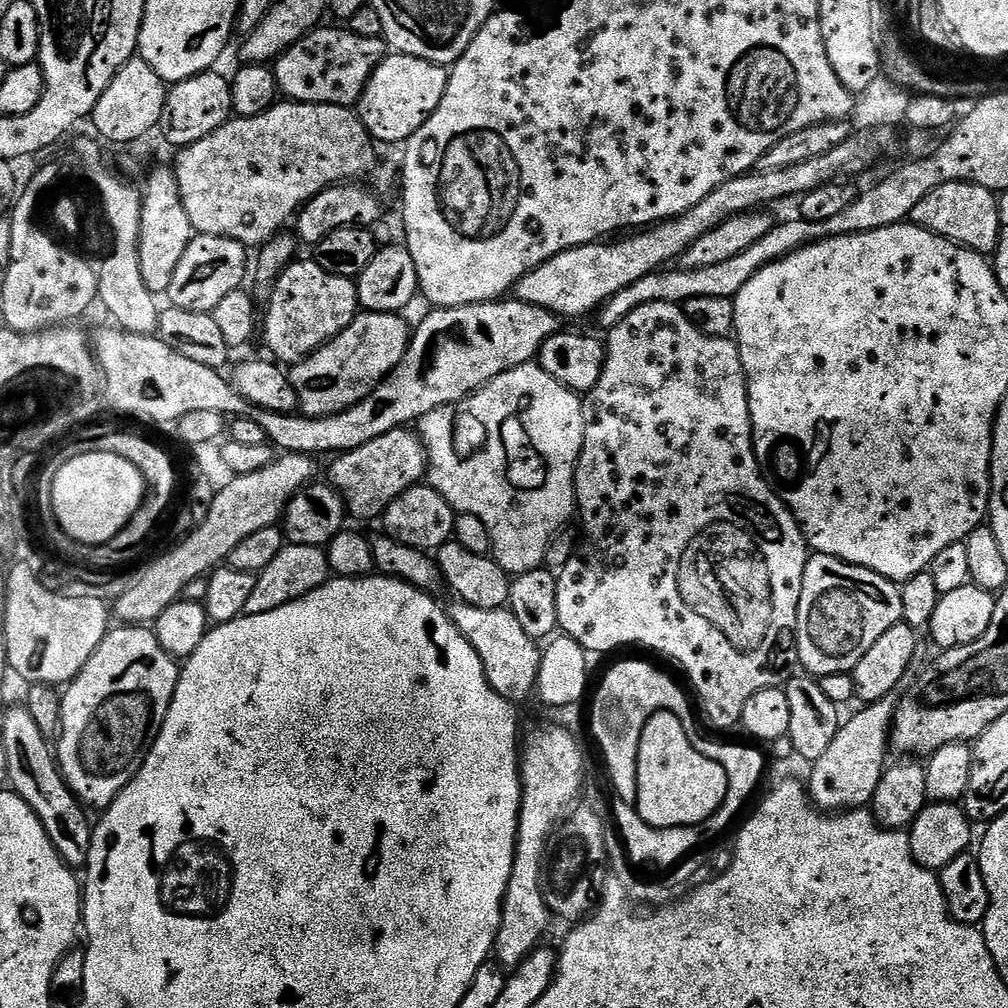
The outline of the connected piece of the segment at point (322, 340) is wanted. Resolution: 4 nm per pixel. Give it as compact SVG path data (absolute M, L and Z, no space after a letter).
M300 258L289 264L271 285L270 292L268 309L262 312L262 336L264 332L271 355L288 366L299 364L333 340L358 314L355 283L347 276L329 272L315 259Z

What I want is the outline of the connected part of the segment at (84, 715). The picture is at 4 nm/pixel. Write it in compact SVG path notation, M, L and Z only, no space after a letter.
M116 626L109 631L96 653L86 662L76 679L63 689L60 702L60 745L55 745L56 759L68 789L85 805L103 810L138 774L144 765L166 714L172 705L182 668L158 642L155 631L144 626Z

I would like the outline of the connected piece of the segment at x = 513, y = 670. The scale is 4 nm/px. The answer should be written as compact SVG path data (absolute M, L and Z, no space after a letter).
M457 603L450 615L456 629L472 643L472 649L484 667L490 686L508 702L524 700L536 691L536 679L539 676L541 649L537 641L531 640L522 630L518 618L504 608L475 608L473 604Z

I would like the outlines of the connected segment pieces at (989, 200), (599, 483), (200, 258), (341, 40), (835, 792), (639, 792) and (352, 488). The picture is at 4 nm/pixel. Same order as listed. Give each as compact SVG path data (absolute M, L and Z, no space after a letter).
M950 182L938 186L938 190L926 194L926 198L922 198L922 202L918 202L918 206L914 206L910 220L913 224L929 228L937 236L945 236L947 240L953 240L955 244L962 244L965 248L971 248L972 251L981 254L995 253L996 243L1000 237L1000 206L997 193L986 190L977 184Z
M654 302L646 306L638 306L618 326L614 326L607 333L606 351L604 353L604 369L598 378L598 382L583 397L584 405L584 441L580 457L576 463L576 507L578 509L578 520L584 523L584 541L579 541L578 547L573 551L572 556L566 562L566 566L559 569L556 585L558 586L558 628L565 636L574 639L584 648L586 653L593 652L612 652L615 648L620 648L623 644L642 644L648 648L653 648L656 652L661 652L664 656L670 656L674 663L680 664L682 671L688 675L688 680L692 683L691 691L696 691L695 699L698 701L698 708L708 715L708 720L716 728L732 728L741 723L744 719L746 702L758 694L758 690L767 688L779 688L787 685L792 679L798 668L800 655L796 649L796 623L798 622L798 602L802 598L802 578L808 565L810 549L808 541L804 539L804 534L800 530L796 519L792 517L792 511L787 504L781 500L780 495L772 489L763 472L760 471L760 463L756 457L756 447L752 445L752 419L750 418L750 402L748 401L748 379L742 366L740 350L736 347L736 341L732 338L723 336L708 336L702 330L698 330L686 318L683 307L679 304L667 304L666 302Z
M197 235L190 242L190 246L186 250L186 254L182 254L182 262L178 262L178 270L174 270L174 282L170 282L166 293L167 303L174 308L182 310L194 310L195 312L212 312L214 306L218 306L218 302L222 298L226 298L226 294L230 294L230 290L241 287L245 282L244 271L249 271L250 256L246 253L245 245L239 244L237 240L232 240L229 236L202 236Z
M324 27L313 28L301 40L291 44L287 50L276 57L274 61L276 87L281 97L298 104L333 104L343 108L352 108L359 105L374 70L384 60L386 55L385 41L379 36L366 38L362 34L354 34L347 27Z
M892 698L879 700L861 707L861 712L854 713L849 720L847 717L841 723L834 742L830 742L826 754L811 765L812 777L806 780L808 795L817 808L836 814L841 810L871 805L874 790L878 790L878 782L886 767L884 755L890 752L888 733L896 705L897 701Z
M655 712L644 724L636 755L634 807L655 828L685 828L706 822L726 798L728 779L718 761L699 752L688 737L685 721L669 712Z
M407 427L390 430L354 450L339 453L333 460L330 483L344 499L347 515L360 520L383 517L394 498L425 479L428 467L428 454L419 435Z

